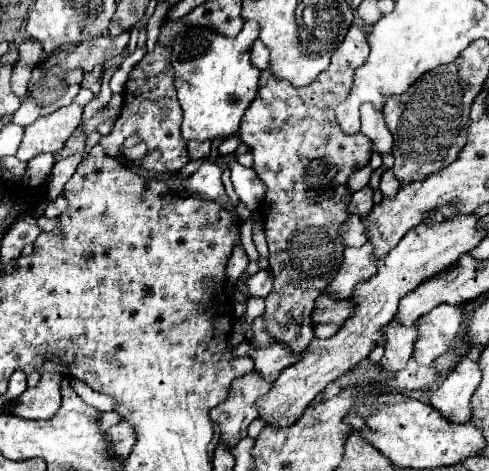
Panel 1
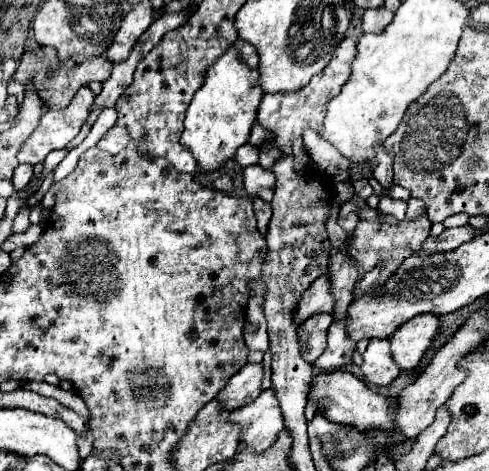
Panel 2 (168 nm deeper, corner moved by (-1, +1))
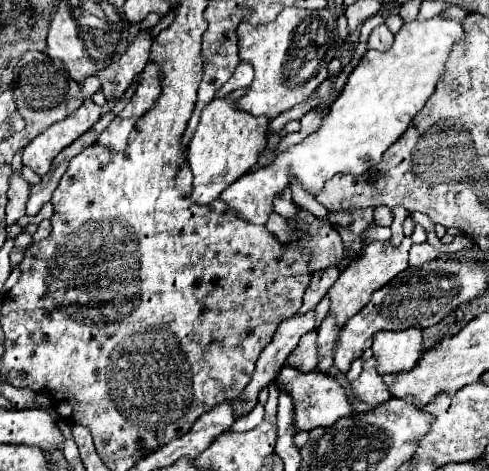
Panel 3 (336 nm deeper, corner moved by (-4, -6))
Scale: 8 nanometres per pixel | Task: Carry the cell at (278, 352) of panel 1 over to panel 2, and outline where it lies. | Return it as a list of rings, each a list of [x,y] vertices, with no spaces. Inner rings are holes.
[[[245,364],[241,372],[237,372],[227,386],[215,396],[219,400],[221,408],[225,410],[237,410],[249,402],[253,402],[261,394],[261,378],[263,378],[263,366],[261,364]]]

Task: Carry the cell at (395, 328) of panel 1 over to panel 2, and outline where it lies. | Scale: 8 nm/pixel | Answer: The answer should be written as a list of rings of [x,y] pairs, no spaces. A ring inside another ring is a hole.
[[[369,340],[369,346],[363,354],[363,378],[375,386],[387,386],[399,376],[399,368],[393,364],[393,358],[389,354],[389,340]]]

